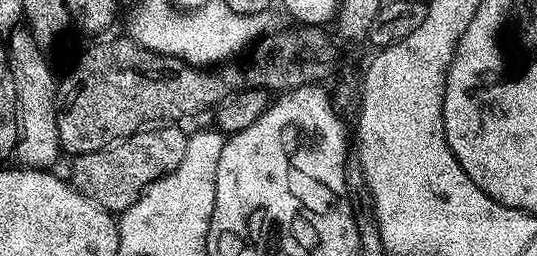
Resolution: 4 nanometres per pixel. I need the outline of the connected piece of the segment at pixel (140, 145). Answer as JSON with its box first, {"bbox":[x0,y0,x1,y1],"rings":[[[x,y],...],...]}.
{"bbox":[70,127,189,215],"rings":[[[152,127],[147,131],[133,133],[130,137],[123,137],[121,141],[115,141],[114,144],[102,147],[98,151],[73,156],[72,177],[70,176],[72,188],[113,215],[123,213],[152,184],[174,172],[178,163],[182,163],[189,134],[176,128],[180,127]]]}

